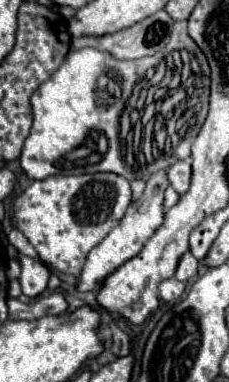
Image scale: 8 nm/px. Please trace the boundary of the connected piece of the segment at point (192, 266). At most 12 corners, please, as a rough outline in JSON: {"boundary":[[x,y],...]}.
{"boundary":[[186,253],[176,269],[176,279],[186,281],[198,273],[198,259]]}

